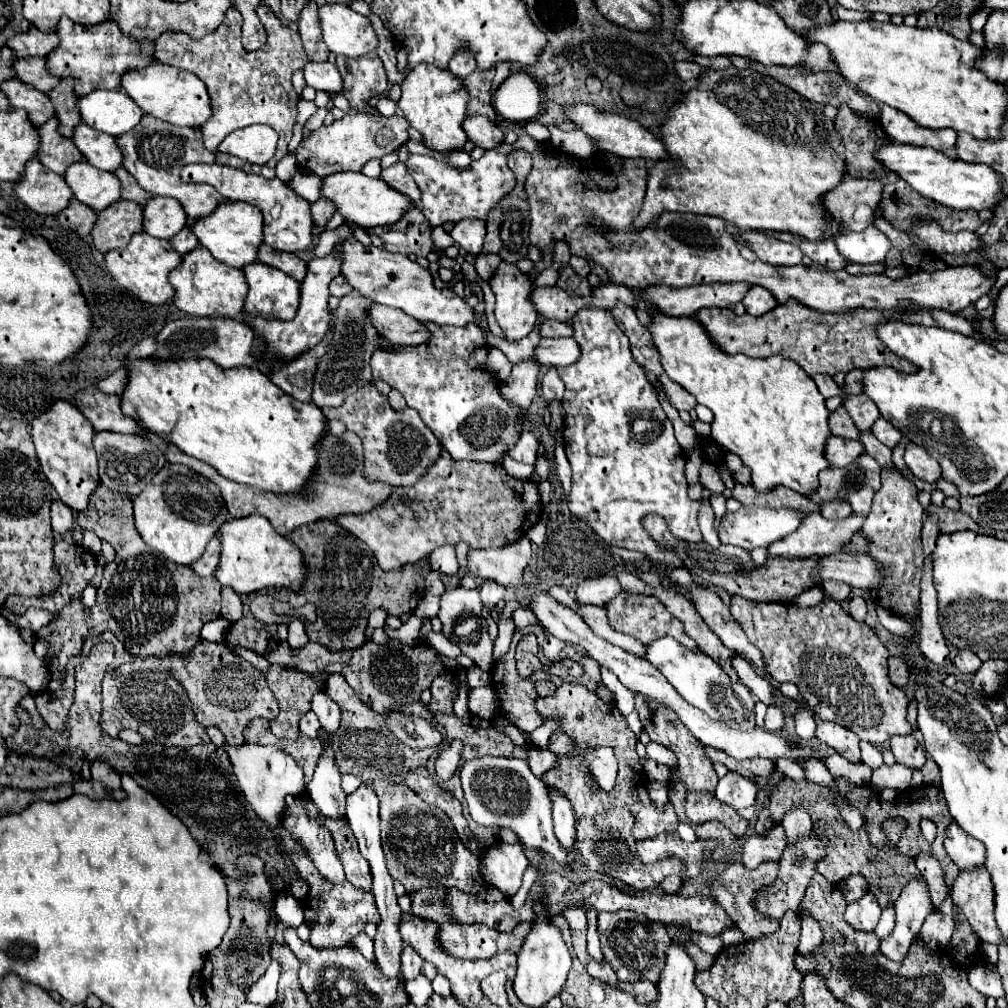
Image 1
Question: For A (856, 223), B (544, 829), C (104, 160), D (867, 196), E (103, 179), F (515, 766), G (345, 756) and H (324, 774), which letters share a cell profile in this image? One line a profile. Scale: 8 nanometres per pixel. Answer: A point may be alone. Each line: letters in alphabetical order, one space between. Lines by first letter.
A D
B F
C
E
G
H

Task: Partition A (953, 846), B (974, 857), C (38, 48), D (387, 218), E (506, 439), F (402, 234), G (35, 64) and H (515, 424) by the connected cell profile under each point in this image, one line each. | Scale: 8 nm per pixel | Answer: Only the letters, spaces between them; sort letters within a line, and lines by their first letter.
A B
C
D
E H
F
G

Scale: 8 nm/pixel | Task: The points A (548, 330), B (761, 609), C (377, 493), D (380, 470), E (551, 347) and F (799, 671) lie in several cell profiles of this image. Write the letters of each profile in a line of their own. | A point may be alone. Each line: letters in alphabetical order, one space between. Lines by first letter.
A
B F
C
D
E

